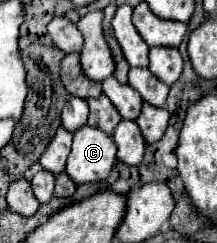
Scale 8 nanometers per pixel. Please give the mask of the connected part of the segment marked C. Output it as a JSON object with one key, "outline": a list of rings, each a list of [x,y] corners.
{"outline":[[[83,125],[73,133],[73,147],[65,165],[65,173],[75,185],[93,183],[105,179],[115,165],[115,141],[89,125]]]}

